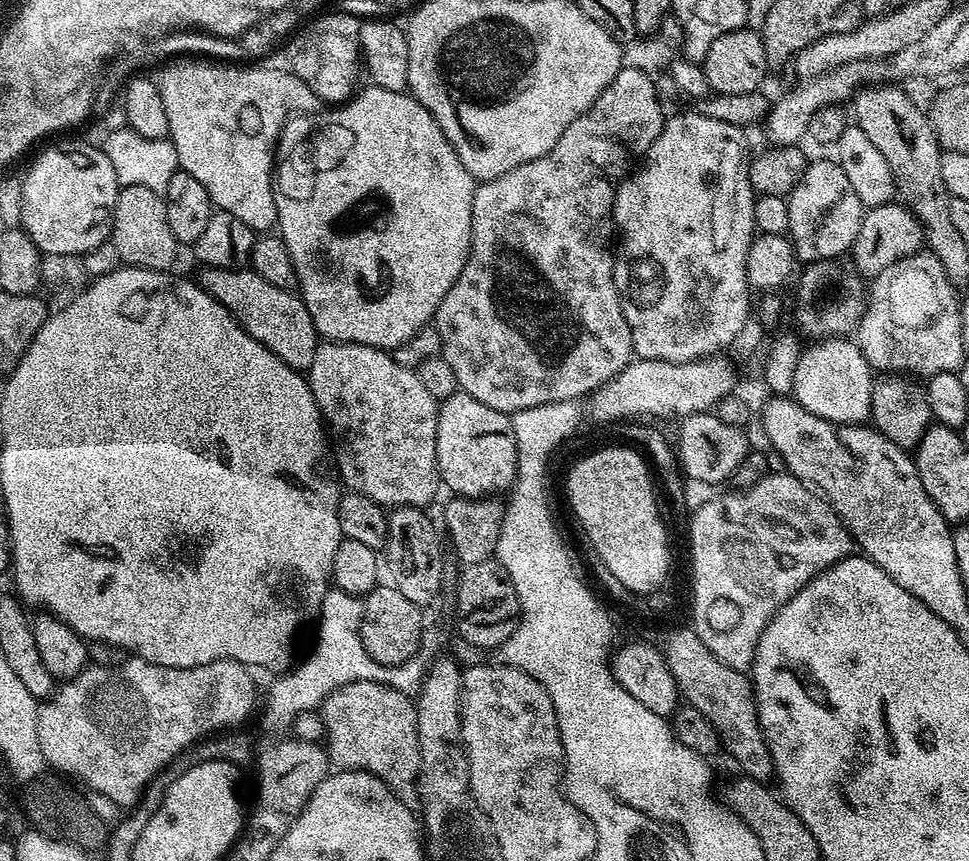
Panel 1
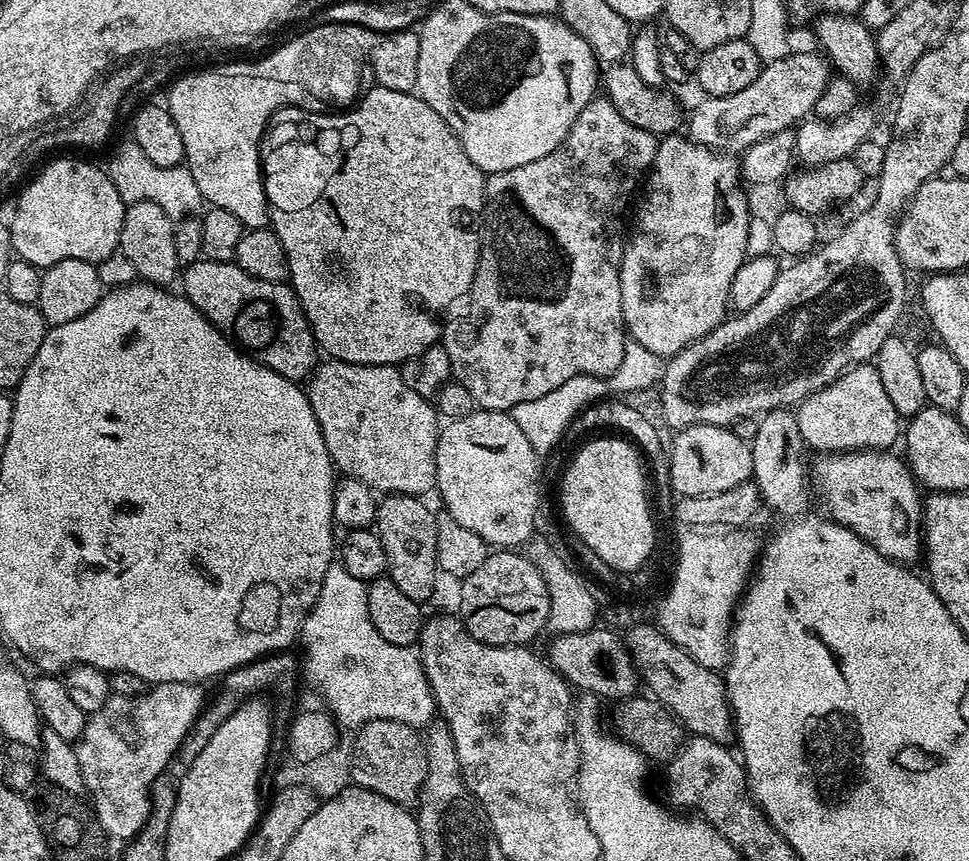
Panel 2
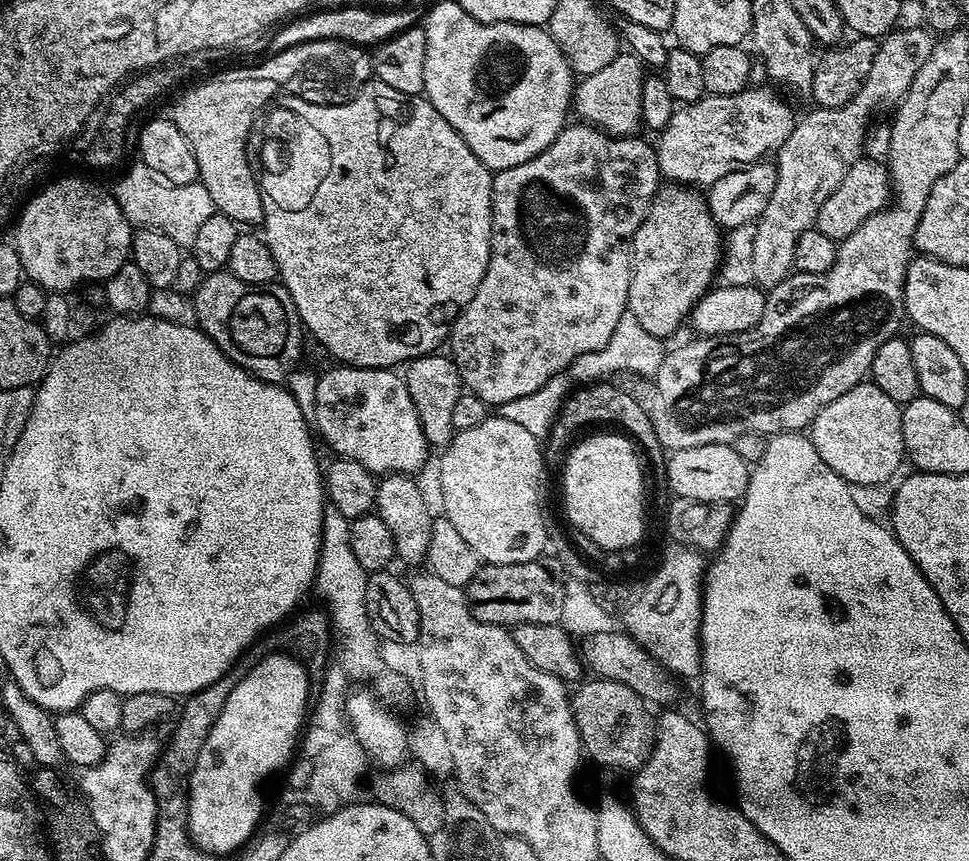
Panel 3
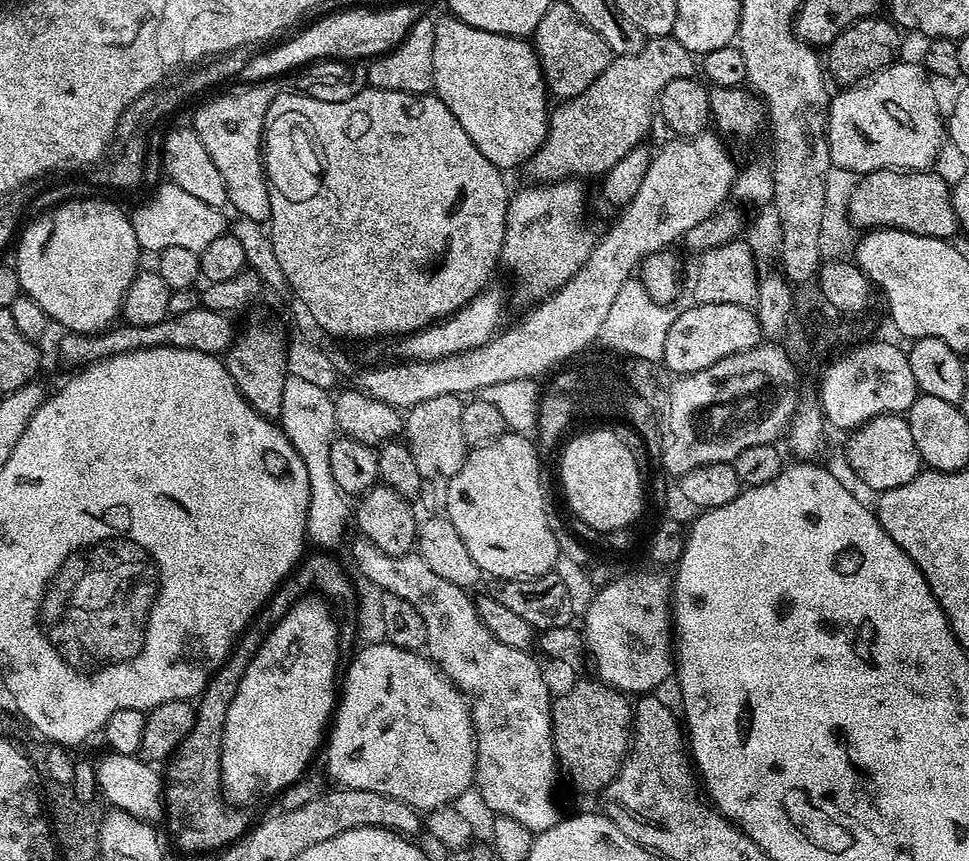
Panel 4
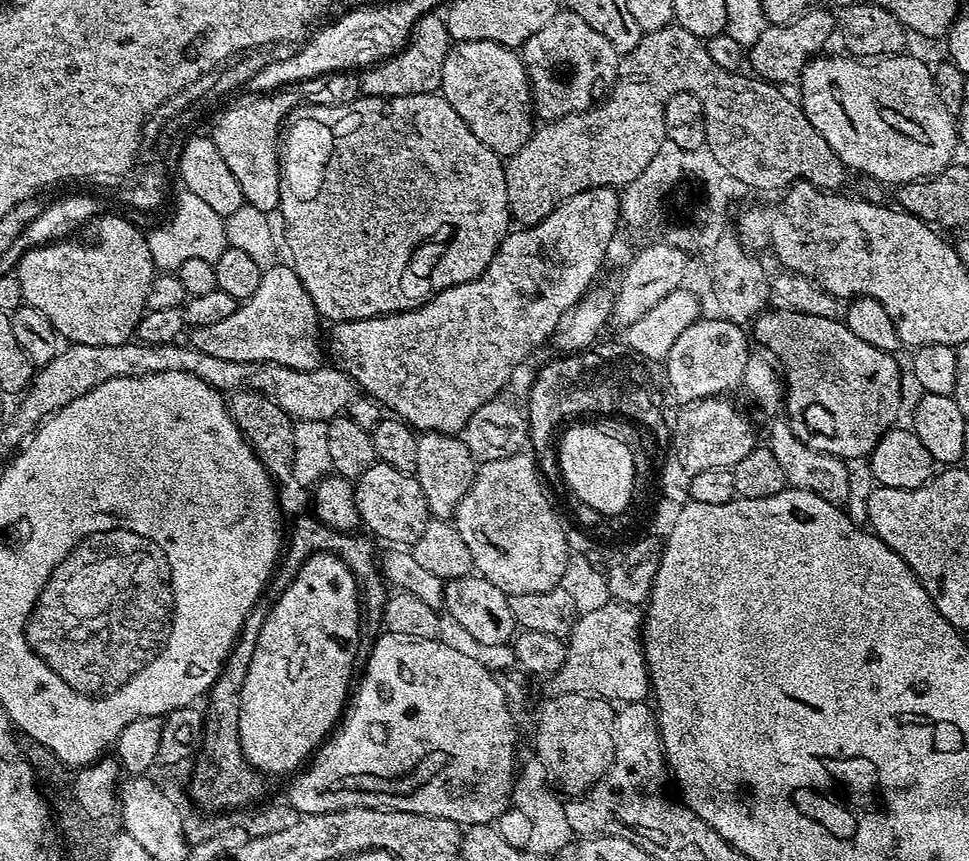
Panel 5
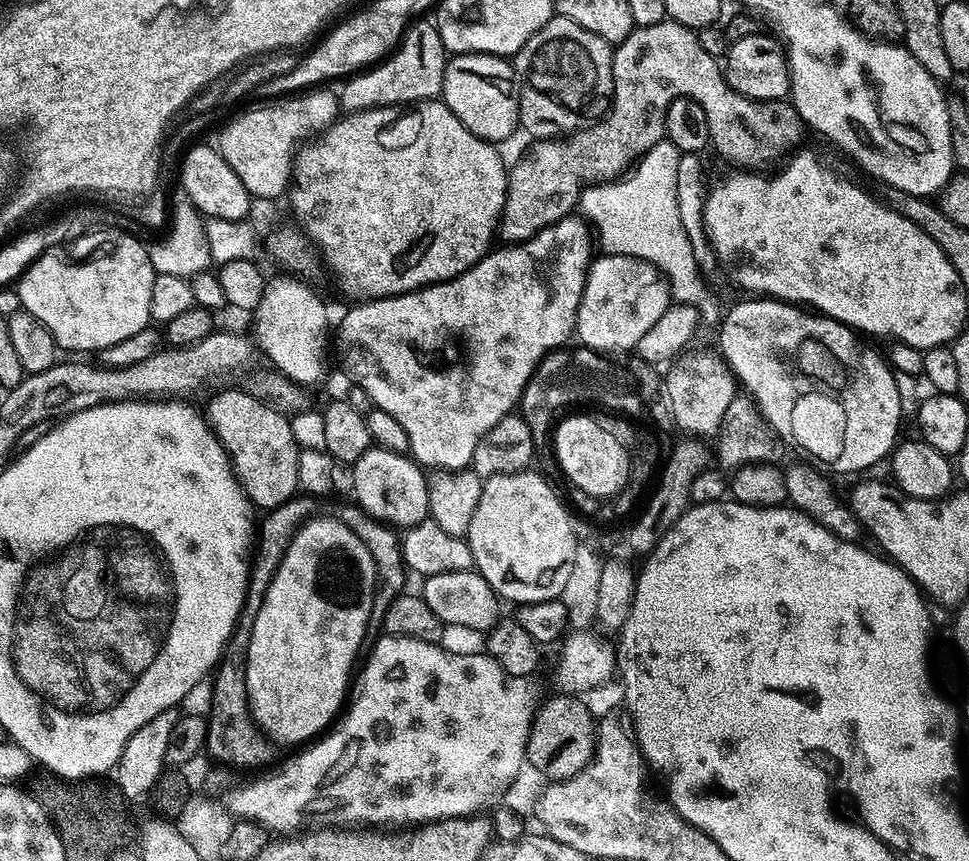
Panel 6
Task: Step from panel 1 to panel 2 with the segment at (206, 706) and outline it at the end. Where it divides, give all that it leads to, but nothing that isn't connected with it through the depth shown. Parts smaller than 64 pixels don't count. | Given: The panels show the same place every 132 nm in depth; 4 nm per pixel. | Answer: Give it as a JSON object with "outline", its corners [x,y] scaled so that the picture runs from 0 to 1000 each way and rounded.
{"outline":[[[167,792],[156,796],[150,804],[141,804],[139,808],[116,806],[100,827],[88,835],[87,851],[76,864],[80,890],[90,923],[95,923],[93,937],[99,947],[99,954],[117,977],[137,976],[142,964],[147,964],[155,945],[159,904],[163,904],[163,899],[167,899],[169,891],[176,885],[188,857],[212,820],[213,807],[208,800],[206,794],[196,792]]]}

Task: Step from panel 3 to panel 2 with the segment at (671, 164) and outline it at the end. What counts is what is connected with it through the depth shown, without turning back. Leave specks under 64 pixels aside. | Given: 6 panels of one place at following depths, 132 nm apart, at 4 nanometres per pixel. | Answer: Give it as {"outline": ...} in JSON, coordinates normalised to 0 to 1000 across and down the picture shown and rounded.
{"outline":[[[814,59],[811,67],[787,75],[782,91],[778,91],[770,105],[762,105],[762,109],[752,111],[723,115],[723,121],[711,135],[709,131],[709,157],[718,166],[738,172],[741,177],[767,179],[792,158],[814,152],[825,145],[841,127],[844,109],[852,105],[856,92],[857,74],[849,64]]]}

